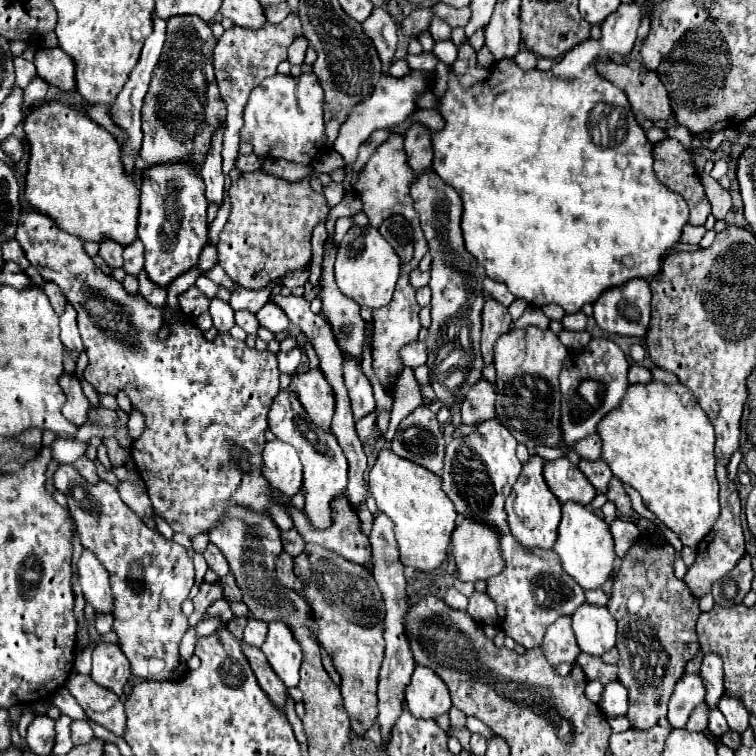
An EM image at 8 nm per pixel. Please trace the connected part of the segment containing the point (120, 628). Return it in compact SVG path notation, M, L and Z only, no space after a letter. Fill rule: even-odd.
M60 464L58 470L54 472L54 488L62 492L68 500L70 516L78 528L78 536L84 548L92 550L100 564L108 570L110 574L110 586L114 594L114 624L112 630L118 634L118 646L124 652L124 656L130 662L130 676L132 680L128 686L132 686L138 678L140 680L170 680L172 672L180 664L178 656L178 646L188 630L186 616L180 612L180 604L188 598L190 588L194 586L194 564L192 558L188 556L186 548L178 546L172 540L164 540L156 530L148 528L116 494L116 488L104 480L100 480L96 486L88 484L74 466L70 464Z

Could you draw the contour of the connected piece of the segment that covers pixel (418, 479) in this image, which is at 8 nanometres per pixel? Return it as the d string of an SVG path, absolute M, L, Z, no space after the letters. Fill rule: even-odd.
M380 450L376 464L368 474L368 486L378 510L394 522L400 562L416 570L438 568L448 556L450 534L458 516L442 490L442 480L430 470L396 456L392 450Z

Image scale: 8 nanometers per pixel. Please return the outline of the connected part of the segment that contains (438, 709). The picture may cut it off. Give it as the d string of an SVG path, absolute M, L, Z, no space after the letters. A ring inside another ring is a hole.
M424 666L414 668L412 680L404 690L404 700L416 718L436 718L452 706L446 684Z

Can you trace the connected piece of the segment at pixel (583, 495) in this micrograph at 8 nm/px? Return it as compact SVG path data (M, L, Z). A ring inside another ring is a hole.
M566 456L544 464L544 480L560 502L574 500L588 506L596 496L596 490L586 480L586 476L574 466Z

